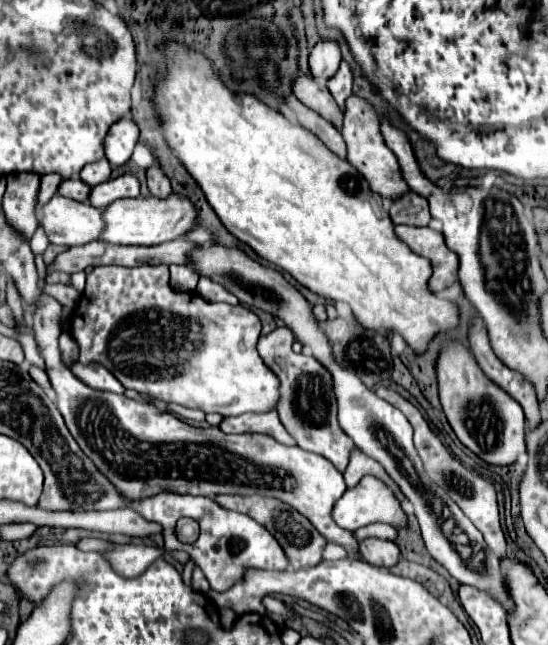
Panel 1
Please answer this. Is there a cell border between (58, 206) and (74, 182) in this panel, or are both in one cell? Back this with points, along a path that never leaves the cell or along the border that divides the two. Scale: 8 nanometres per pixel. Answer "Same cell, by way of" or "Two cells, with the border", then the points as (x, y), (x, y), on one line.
Two cells, with the border (57, 193), (59, 193), (59, 195), (63, 195), (63, 197), (68, 197), (72, 200), (80, 201), (81, 203), (89, 202)

